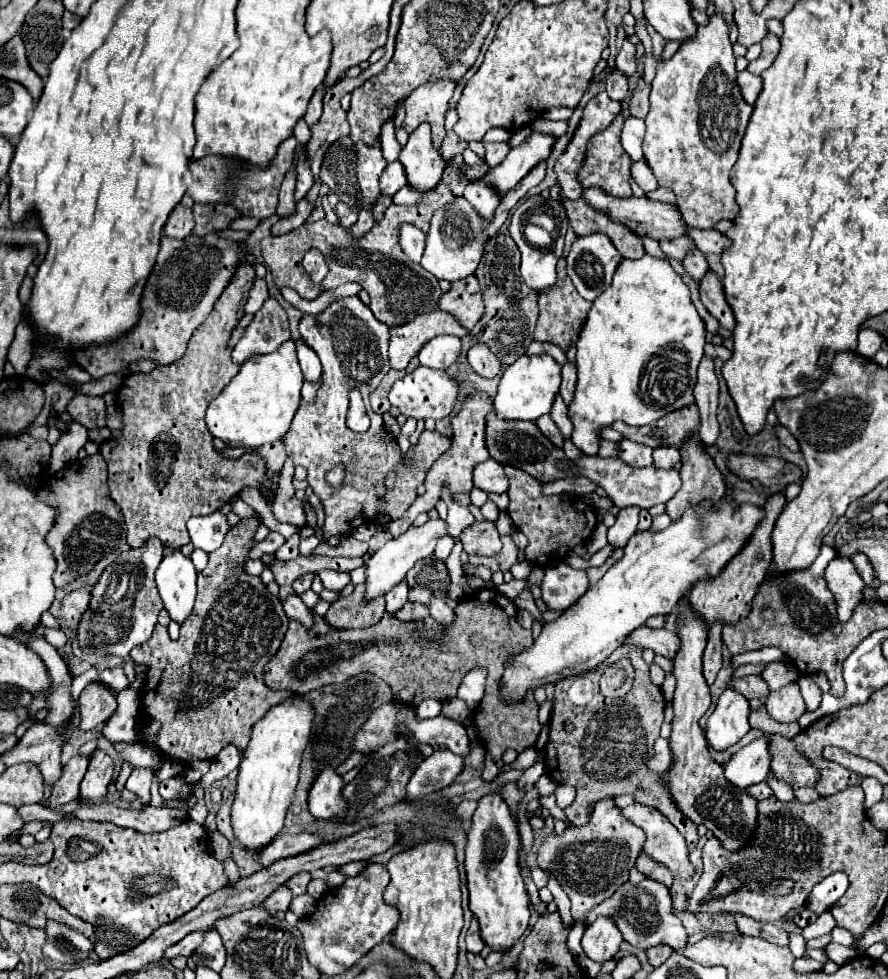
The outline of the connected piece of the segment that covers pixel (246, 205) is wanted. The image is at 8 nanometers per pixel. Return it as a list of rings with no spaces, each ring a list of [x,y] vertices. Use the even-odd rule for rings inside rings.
[[[286,138],[280,146],[276,156],[270,160],[268,166],[254,166],[248,162],[240,162],[238,158],[228,156],[204,156],[200,160],[192,160],[188,164],[188,170],[182,176],[182,182],[186,186],[186,194],[198,202],[198,204],[232,204],[240,216],[252,216],[252,218],[268,218],[276,212],[278,204],[278,190],[280,182],[284,180],[284,174],[288,172],[288,166],[292,166],[292,154],[296,148],[296,138]]]

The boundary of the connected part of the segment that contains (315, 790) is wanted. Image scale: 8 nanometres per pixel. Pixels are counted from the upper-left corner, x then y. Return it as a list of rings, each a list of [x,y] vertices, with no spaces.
[[[324,766],[322,770],[318,770],[308,792],[310,814],[318,820],[330,820],[334,816],[344,818],[342,788],[344,782],[332,766]]]

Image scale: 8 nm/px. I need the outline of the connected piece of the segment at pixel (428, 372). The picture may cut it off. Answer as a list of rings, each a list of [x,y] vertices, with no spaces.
[[[420,364],[414,372],[406,374],[404,378],[400,378],[392,386],[392,390],[388,394],[388,400],[390,400],[390,404],[394,408],[400,410],[400,414],[404,414],[408,418],[438,420],[438,418],[444,418],[444,416],[448,416],[452,412],[456,396],[458,396],[458,384],[446,372],[434,370],[434,368],[428,368],[428,366]]]

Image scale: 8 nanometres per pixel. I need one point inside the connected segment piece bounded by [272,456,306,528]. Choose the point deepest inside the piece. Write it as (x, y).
(287, 508)

